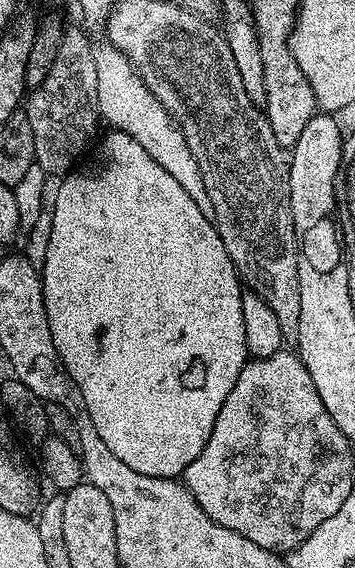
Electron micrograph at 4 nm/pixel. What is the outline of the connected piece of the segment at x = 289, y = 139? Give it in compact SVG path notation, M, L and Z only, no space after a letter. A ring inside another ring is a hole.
M266 29L257 35L257 39L263 56L263 84L265 85L263 113L265 119L271 124L271 130L275 134L279 147L292 148L302 135L307 122L318 113L315 92L307 82L307 76L303 76L303 68L295 64L295 56L289 47L289 37L278 33L271 38L270 31ZM285 66L287 75L285 75Z

